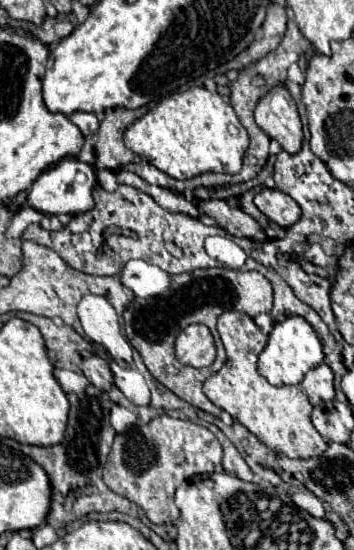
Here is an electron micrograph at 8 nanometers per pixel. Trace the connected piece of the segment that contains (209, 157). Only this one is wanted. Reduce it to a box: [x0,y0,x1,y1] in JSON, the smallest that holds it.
[124,86,248,180]

